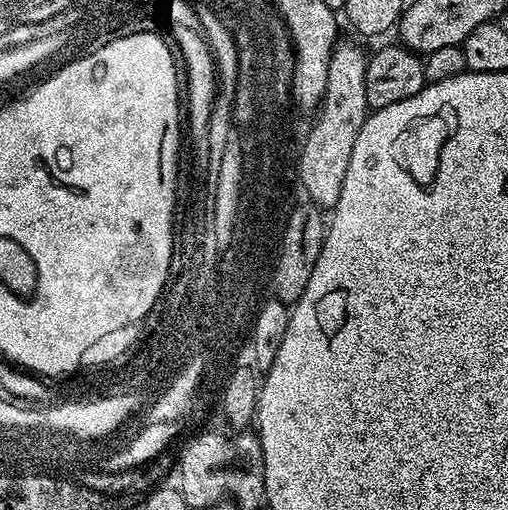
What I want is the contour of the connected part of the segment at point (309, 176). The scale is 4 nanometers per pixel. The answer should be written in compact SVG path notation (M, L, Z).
M339 45L329 61L328 81L315 123L297 159L297 179L302 192L321 209L331 209L342 193L351 151L354 150L357 133L369 114L366 103L366 71L368 58L353 45Z

